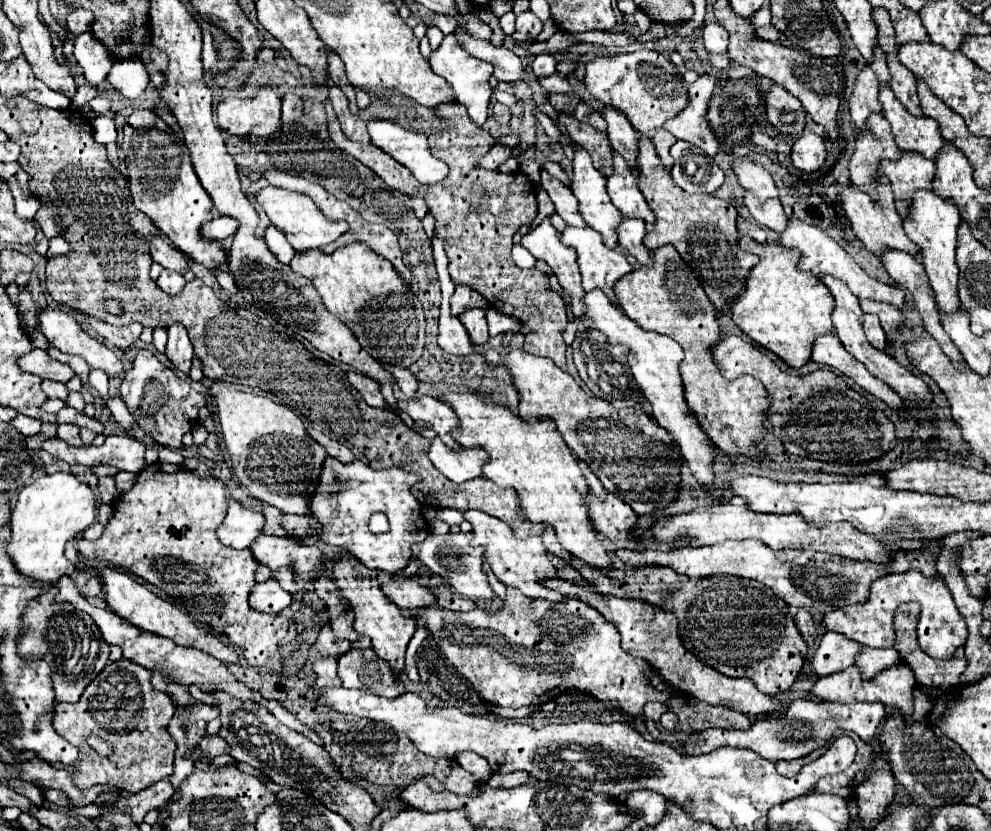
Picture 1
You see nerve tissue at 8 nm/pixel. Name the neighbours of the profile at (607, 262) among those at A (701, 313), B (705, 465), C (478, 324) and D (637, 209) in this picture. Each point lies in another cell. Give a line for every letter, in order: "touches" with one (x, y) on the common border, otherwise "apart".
A: touches (617, 282)
B: touches (605, 295)
C: apart
D: apart

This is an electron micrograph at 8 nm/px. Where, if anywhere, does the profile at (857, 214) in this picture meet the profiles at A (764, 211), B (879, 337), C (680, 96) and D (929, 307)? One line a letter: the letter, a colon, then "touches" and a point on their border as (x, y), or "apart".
A: apart
B: apart
C: apart
D: touches (898, 249)

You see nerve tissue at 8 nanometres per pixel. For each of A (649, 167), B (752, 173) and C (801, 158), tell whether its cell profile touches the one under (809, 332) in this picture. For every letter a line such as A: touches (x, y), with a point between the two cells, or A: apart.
A: touches (750, 272)
B: apart
C: apart

